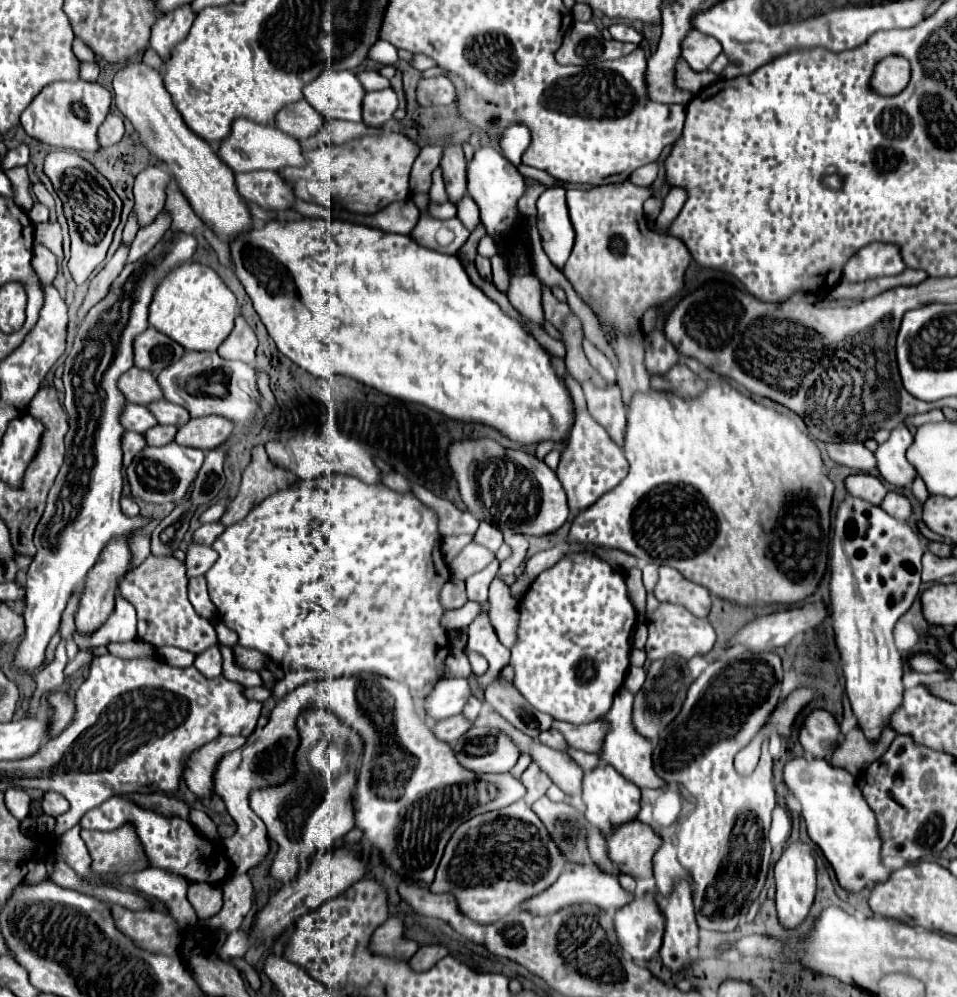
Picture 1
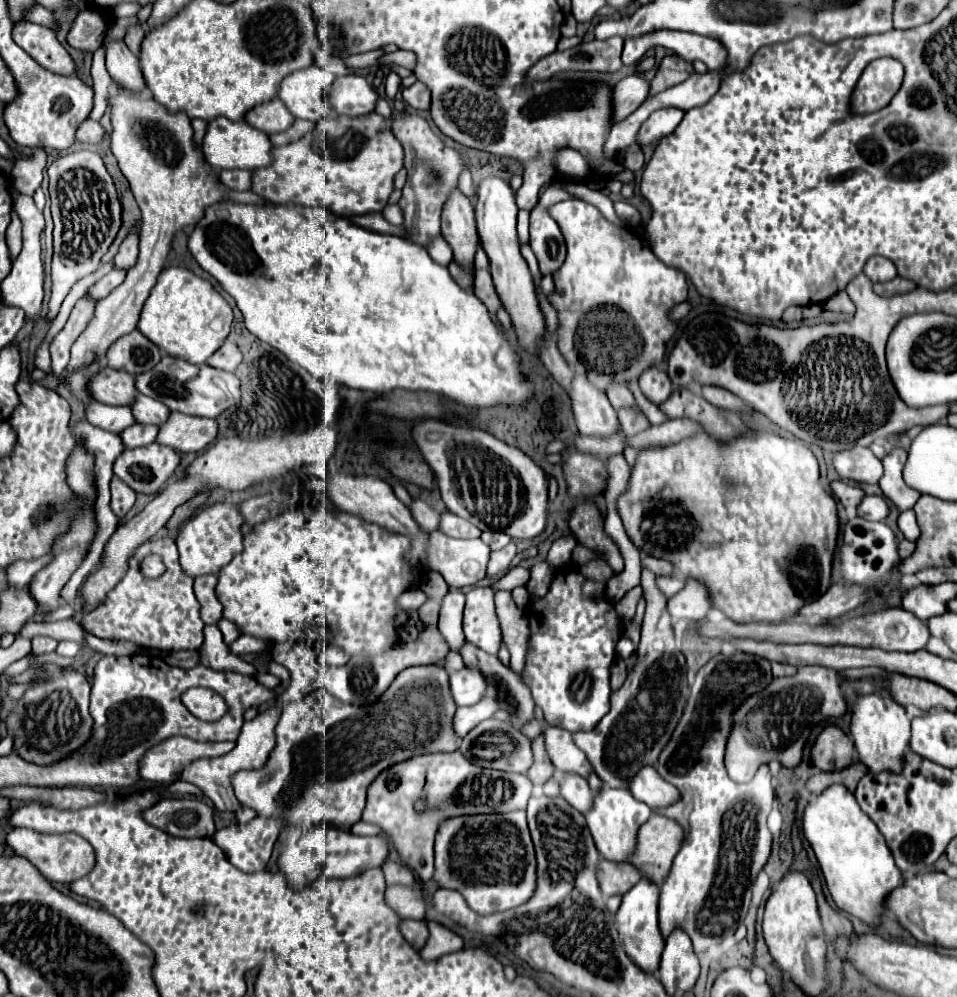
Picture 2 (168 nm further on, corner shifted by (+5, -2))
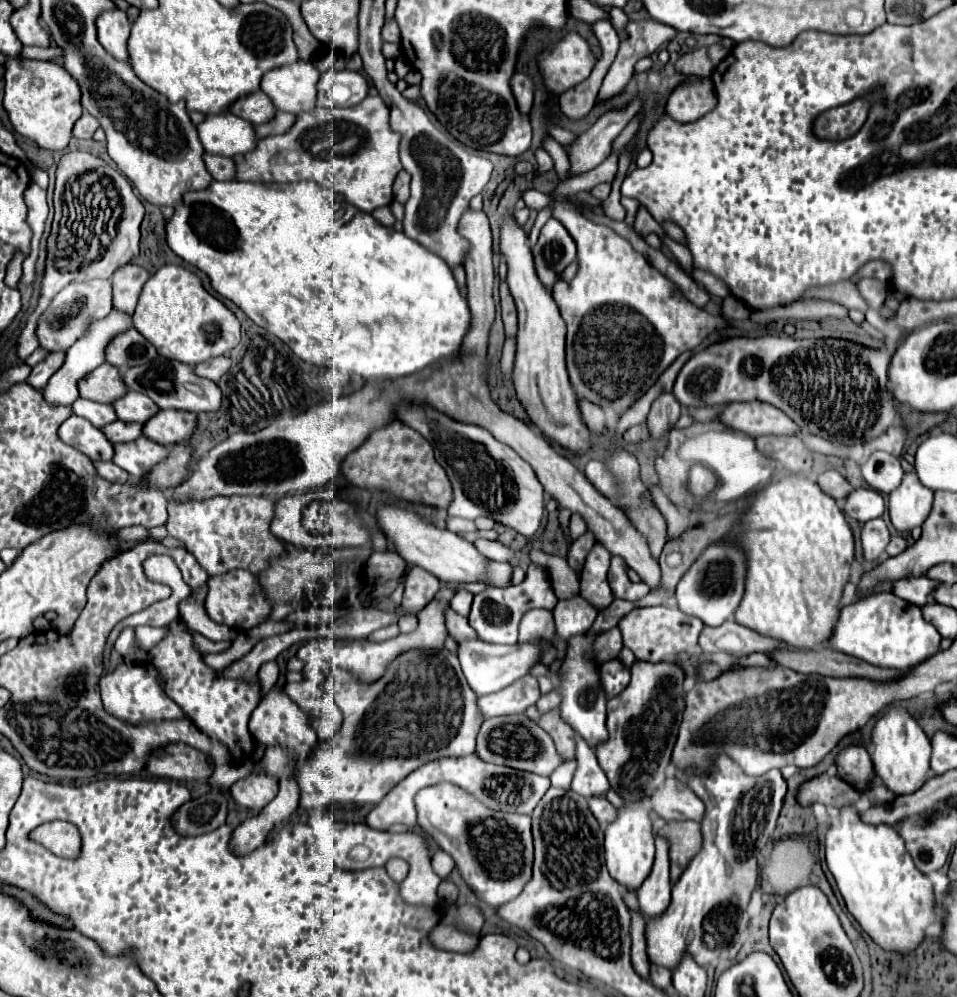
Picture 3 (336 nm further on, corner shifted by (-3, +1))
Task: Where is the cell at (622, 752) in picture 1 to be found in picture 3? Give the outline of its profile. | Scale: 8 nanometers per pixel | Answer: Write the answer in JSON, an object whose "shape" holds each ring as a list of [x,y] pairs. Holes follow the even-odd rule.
{"shape":[[[668,778],[666,784],[650,796],[650,802],[652,810],[666,822],[670,820],[700,822],[706,810],[704,802],[676,778]]]}

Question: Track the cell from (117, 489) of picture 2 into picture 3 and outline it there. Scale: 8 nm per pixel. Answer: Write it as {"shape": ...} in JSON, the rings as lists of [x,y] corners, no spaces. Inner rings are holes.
{"shape":[[[92,462],[96,466],[96,472],[100,474],[100,478],[108,480],[108,482],[116,482],[116,484],[126,484],[130,480],[130,476],[118,468],[114,462]]]}

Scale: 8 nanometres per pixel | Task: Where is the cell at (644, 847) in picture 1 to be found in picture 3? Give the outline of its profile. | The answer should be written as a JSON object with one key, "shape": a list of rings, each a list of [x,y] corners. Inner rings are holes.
{"shape":[[[690,820],[668,822],[662,828],[662,836],[668,836],[668,840],[670,840],[670,864],[672,864],[670,866],[670,878],[672,878],[672,882],[678,882],[680,874],[686,870],[692,856],[700,852],[702,846],[700,824],[690,822]]]}

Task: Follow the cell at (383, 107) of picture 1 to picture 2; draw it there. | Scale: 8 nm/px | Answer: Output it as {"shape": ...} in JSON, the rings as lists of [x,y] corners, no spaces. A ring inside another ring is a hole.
{"shape":[[[360,75],[338,77],[332,89],[328,89],[328,97],[336,111],[348,117],[362,117],[374,113],[380,99],[380,95]]]}

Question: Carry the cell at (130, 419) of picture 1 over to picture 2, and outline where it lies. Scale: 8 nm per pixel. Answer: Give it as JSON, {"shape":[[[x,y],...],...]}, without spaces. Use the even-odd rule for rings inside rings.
{"shape":[[[94,401],[86,407],[86,421],[112,433],[122,433],[124,429],[136,425],[130,407],[112,407]]]}

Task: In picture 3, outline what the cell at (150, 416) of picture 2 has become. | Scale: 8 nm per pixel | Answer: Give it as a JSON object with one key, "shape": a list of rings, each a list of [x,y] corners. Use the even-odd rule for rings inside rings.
{"shape":[[[128,390],[112,406],[116,410],[116,418],[118,420],[124,420],[124,422],[140,422],[140,424],[144,424],[148,418],[152,418],[160,410],[146,394],[132,392],[132,390]]]}

